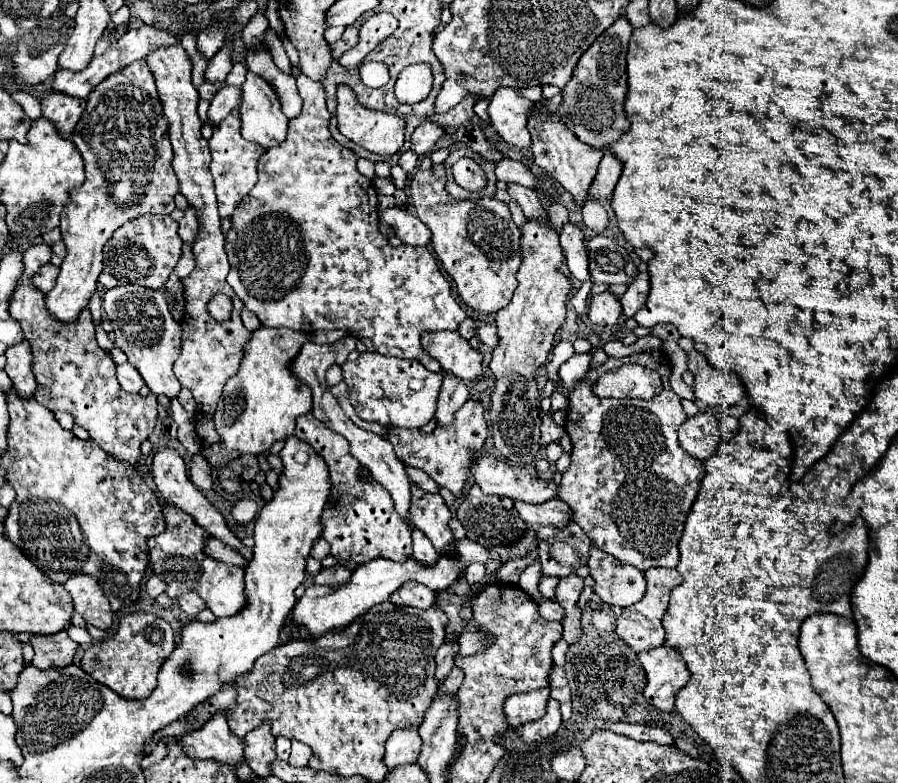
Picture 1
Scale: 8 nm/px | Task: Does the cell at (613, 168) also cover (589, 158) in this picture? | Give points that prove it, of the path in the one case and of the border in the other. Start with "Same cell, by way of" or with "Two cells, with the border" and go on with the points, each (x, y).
Two cells, with the border (588, 198), (588, 188), (590, 187), (590, 184), (592, 184), (593, 179), (596, 177), (598, 166), (600, 165), (601, 159), (604, 157), (605, 149)

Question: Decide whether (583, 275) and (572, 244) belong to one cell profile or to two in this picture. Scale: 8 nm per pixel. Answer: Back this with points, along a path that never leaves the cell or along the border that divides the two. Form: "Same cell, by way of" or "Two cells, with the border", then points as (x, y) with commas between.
Same cell, by way of (577, 260)

